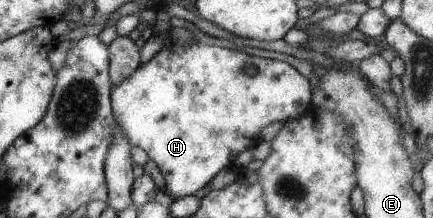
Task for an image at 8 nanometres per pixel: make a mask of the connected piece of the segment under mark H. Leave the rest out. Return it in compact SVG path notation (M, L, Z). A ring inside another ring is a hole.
M202 43L192 45L166 44L162 46L153 56L149 57L130 75L120 77L120 83L111 87L109 96L113 118L117 120L117 125L121 127L122 133L126 136L131 147L136 146L146 152L150 161L154 161L161 171L170 199L182 196L192 196L198 189L207 185L212 177L223 167L233 167L235 157L244 149L251 149L259 141L260 129L273 121L285 122L286 120L296 118L302 112L311 107L311 88L308 86L309 79L304 78L294 67L289 66L287 62L282 62L270 58L259 58L251 56L237 49L229 49L218 46L207 46Z

